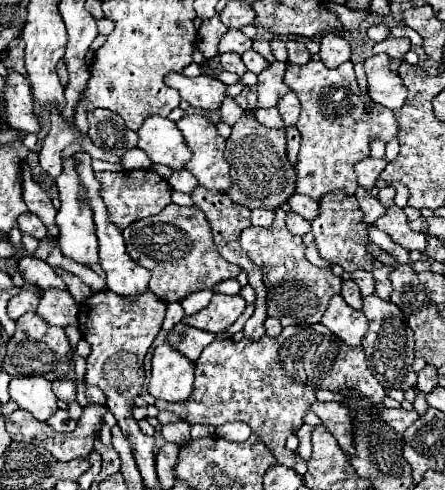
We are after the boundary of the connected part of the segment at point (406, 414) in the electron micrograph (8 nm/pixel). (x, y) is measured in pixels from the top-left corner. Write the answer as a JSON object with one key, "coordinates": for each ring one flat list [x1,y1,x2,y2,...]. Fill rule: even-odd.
{"coordinates":[[381,407,379,409,379,417,383,421,387,421,397,431,397,437,401,439,403,437,403,431,411,423,415,423,419,419,419,413,417,411,405,411,405,409,385,409,385,407]]}

